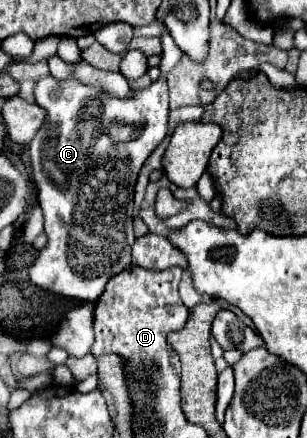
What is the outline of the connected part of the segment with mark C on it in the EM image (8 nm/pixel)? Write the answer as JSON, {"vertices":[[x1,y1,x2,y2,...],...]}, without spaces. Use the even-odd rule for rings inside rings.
{"vertices":[[168,32,162,36,162,62,160,62,160,70,164,72,164,80,156,80,150,88,146,90,134,90,134,96,124,100,124,98,112,98,112,96,102,96,100,90,96,88,90,88,90,86,84,86,80,84,76,78,66,78,66,80,56,80,54,76,46,76,42,78,40,82,36,82,36,90,34,90,34,96,36,96,36,104,42,106,48,116,46,116,46,122,44,126,40,128,40,132,34,136,32,144,30,144,30,158,32,158,32,174,34,174,34,182,38,186,38,202,40,202,40,208,44,212,44,232,48,234,48,244,46,248,40,252,40,256,36,258,36,262,30,266,30,280,40,286,40,288,46,288,50,292,56,292,56,294,62,294,62,296,68,296,68,298,78,298,78,300,98,300,100,294,104,292,104,286,108,284,108,280,116,274,120,274,122,270,130,268,130,250,132,250,132,242,136,240,134,238,134,232,132,232,132,198,134,198,134,184,136,184,136,176,142,168,142,164,146,162,146,158,152,154,152,150,164,140,166,136,166,130,168,130,168,86,166,86,166,72,170,68,174,68,174,64,178,64,182,58,182,50,174,44,174,40],[112,124,118,124,122,128,128,128,128,136,124,136,122,140,116,140,112,134,110,134,110,126]]}

